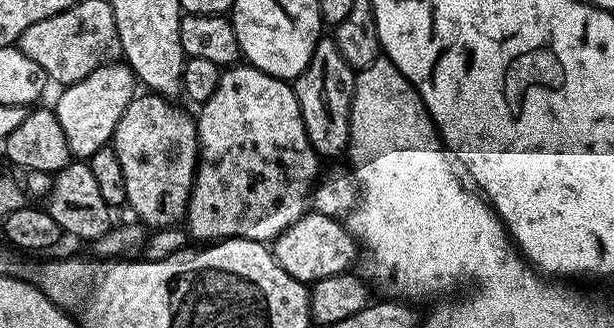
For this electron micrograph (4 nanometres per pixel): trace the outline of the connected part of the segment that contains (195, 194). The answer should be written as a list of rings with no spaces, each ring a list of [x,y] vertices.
[[[235,63],[221,70],[216,91],[201,102],[199,109],[202,110],[196,113],[196,124],[200,156],[184,225],[190,228],[198,243],[227,241],[230,237],[273,242],[308,212],[308,202],[320,172],[320,158],[308,139],[293,88],[254,65]]]

